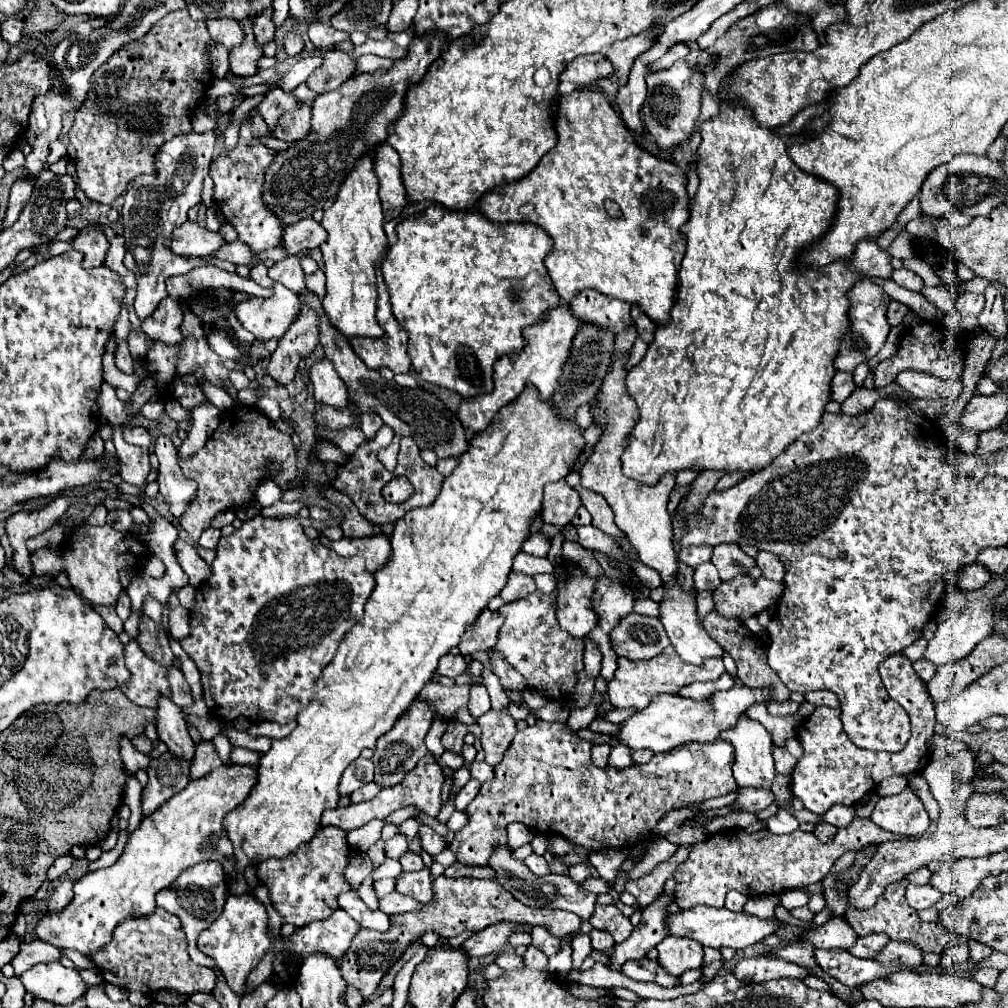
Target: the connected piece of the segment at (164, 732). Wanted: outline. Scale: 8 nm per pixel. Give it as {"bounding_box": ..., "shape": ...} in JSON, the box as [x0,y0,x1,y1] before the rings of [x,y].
{"bounding_box":[156,698,194,758],"shape":[[[160,698],[156,706],[156,732],[168,750],[178,758],[194,758],[194,742],[188,736],[182,708],[178,708],[170,698]]]}

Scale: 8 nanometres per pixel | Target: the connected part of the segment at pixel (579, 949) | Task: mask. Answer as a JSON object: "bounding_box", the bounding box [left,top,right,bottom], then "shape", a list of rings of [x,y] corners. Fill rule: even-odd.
{"bounding_box":[572,934,590,962],"shape":[[[578,934],[578,936],[572,940],[572,958],[574,958],[574,962],[584,960],[588,954],[590,954],[590,944],[588,944],[588,948],[586,948],[586,934]]]}

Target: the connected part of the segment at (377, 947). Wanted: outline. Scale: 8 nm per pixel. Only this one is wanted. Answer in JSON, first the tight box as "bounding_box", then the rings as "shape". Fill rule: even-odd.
{"bounding_box":[340,876,580,998],"shape":[[[438,876],[432,884],[432,892],[434,892],[432,900],[424,904],[420,910],[390,916],[388,932],[376,932],[376,930],[366,930],[366,928],[360,928],[356,932],[356,938],[352,938],[352,946],[348,948],[348,954],[344,954],[344,962],[340,962],[340,972],[346,984],[360,990],[364,998],[372,996],[382,976],[396,964],[396,960],[404,954],[404,950],[414,940],[422,938],[424,932],[434,932],[444,938],[454,938],[462,934],[464,930],[480,932],[502,920],[524,922],[530,926],[546,926],[546,930],[550,930],[558,938],[564,938],[566,934],[580,930],[580,918],[576,914],[566,912],[566,910],[554,910],[554,908],[524,906],[522,902],[512,898],[512,894],[506,892],[496,880]]]}

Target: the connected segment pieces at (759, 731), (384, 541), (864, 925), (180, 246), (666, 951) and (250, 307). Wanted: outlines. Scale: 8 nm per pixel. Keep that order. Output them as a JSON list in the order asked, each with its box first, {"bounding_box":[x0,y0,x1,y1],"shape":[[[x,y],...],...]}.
[{"bounding_box":[720,718,774,788],"shape":[[[746,718],[734,724],[730,730],[720,732],[720,740],[726,740],[736,750],[734,778],[738,786],[770,788],[774,780],[774,758],[772,758],[772,738],[768,730]]]},{"bounding_box":[320,534,390,572],"shape":[[[370,534],[364,538],[344,536],[338,542],[330,542],[322,536],[320,542],[324,542],[326,546],[332,546],[336,554],[346,554],[346,556],[360,554],[366,560],[366,568],[370,572],[376,572],[378,568],[382,568],[390,558],[390,538],[386,534]]]},{"bounding_box":[846,878,954,954],"shape":[[[902,878],[900,882],[894,882],[890,884],[884,894],[878,898],[876,906],[874,908],[868,908],[868,910],[848,910],[846,912],[846,922],[854,928],[854,932],[858,936],[868,936],[868,934],[874,934],[874,932],[884,932],[890,936],[890,940],[902,940],[902,942],[908,942],[908,944],[914,944],[918,946],[922,952],[934,952],[934,954],[942,954],[946,950],[946,946],[954,940],[954,936],[948,932],[948,930],[942,930],[938,924],[932,924],[932,922],[922,922],[916,914],[914,908],[908,906],[906,898],[904,898],[904,892],[906,892],[906,886],[910,882],[906,878]]]},{"bounding_box":[170,220,222,256],"shape":[[[186,220],[182,226],[172,230],[172,240],[170,240],[170,250],[176,250],[180,256],[204,256],[212,254],[218,250],[222,244],[222,236],[218,232],[210,232],[196,222]]]},{"bounding_box":[658,936,704,976],"shape":[[[666,936],[658,946],[658,962],[674,976],[680,976],[684,970],[700,968],[704,950],[698,942],[688,938]]]},{"bounding_box":[234,284,300,340],"shape":[[[276,284],[272,298],[242,300],[234,306],[234,312],[240,324],[252,332],[256,340],[282,338],[300,312],[300,300],[292,290]]]}]

